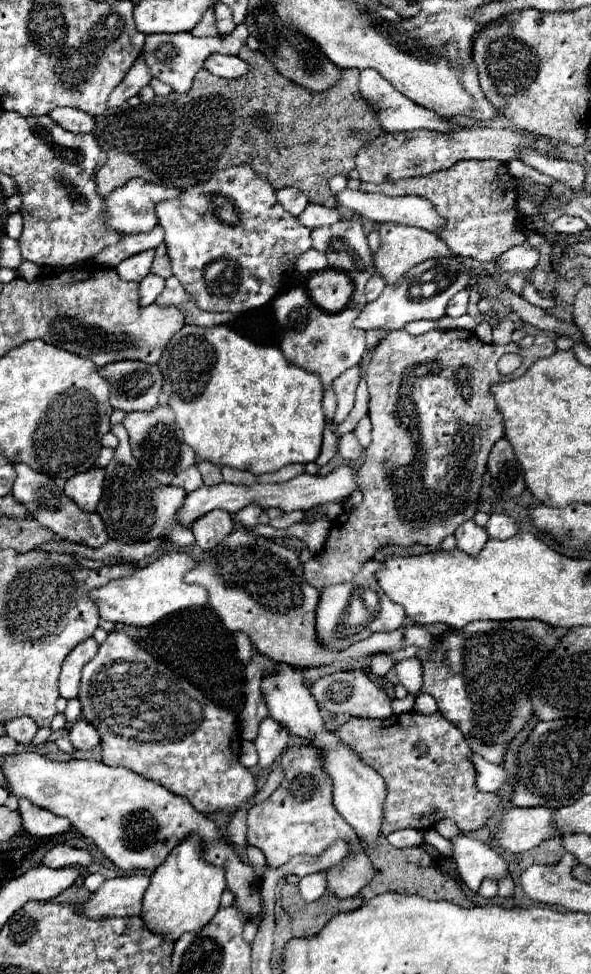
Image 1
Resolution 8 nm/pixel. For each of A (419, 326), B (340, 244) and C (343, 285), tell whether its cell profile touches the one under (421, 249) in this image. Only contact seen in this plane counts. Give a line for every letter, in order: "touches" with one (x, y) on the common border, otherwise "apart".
A: apart
B: touches (374, 264)
C: apart

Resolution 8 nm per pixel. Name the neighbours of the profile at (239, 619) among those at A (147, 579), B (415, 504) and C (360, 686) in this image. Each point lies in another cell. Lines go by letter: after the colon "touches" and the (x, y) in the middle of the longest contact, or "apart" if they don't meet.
A: touches (197, 583)
B: touches (306, 579)
C: touches (349, 669)

